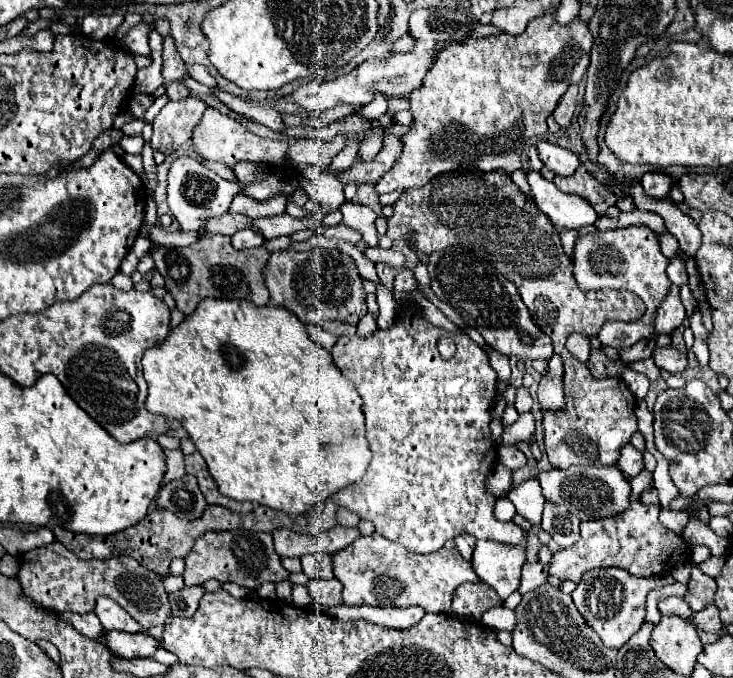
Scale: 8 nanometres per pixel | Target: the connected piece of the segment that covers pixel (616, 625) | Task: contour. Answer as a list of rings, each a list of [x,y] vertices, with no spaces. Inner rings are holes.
[[[594,568],[584,572],[580,584],[572,592],[574,604],[584,616],[586,624],[602,638],[604,646],[622,648],[628,642],[628,636],[634,636],[644,624],[646,616],[646,596],[652,588],[673,584],[675,579],[671,574],[658,575],[654,578],[638,578],[622,568]]]

